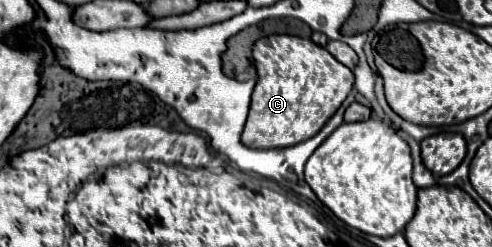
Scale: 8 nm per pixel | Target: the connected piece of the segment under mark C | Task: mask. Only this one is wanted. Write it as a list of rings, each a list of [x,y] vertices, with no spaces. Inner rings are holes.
[[[269,35],[259,39],[253,45],[253,59],[257,67],[257,85],[251,97],[249,117],[243,129],[241,141],[247,147],[289,147],[293,143],[301,143],[319,133],[325,121],[339,109],[345,101],[349,91],[353,89],[353,71],[339,61],[325,49],[315,45],[311,39],[295,37],[295,35]]]

